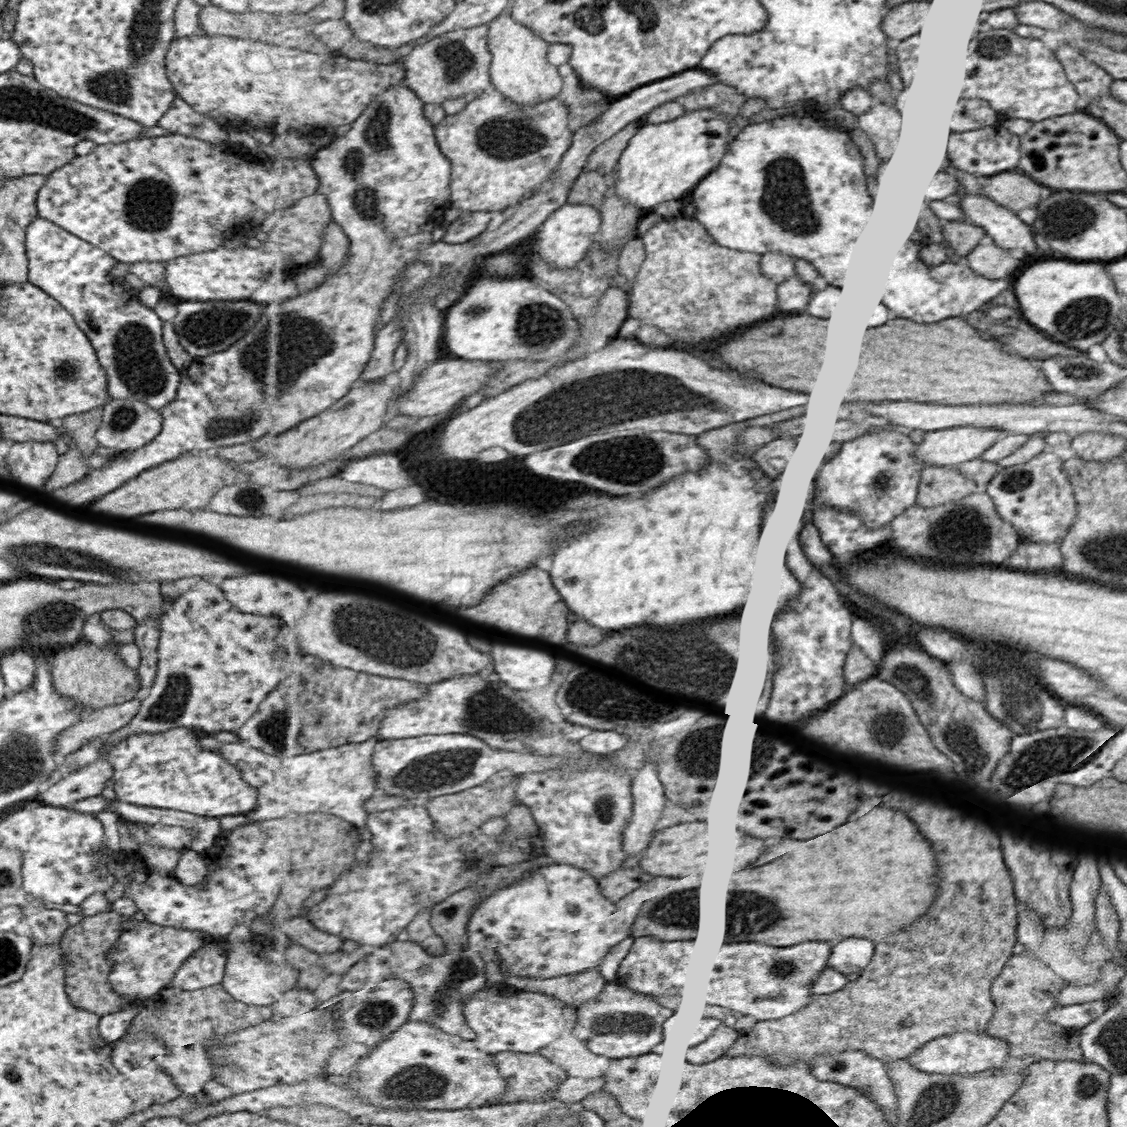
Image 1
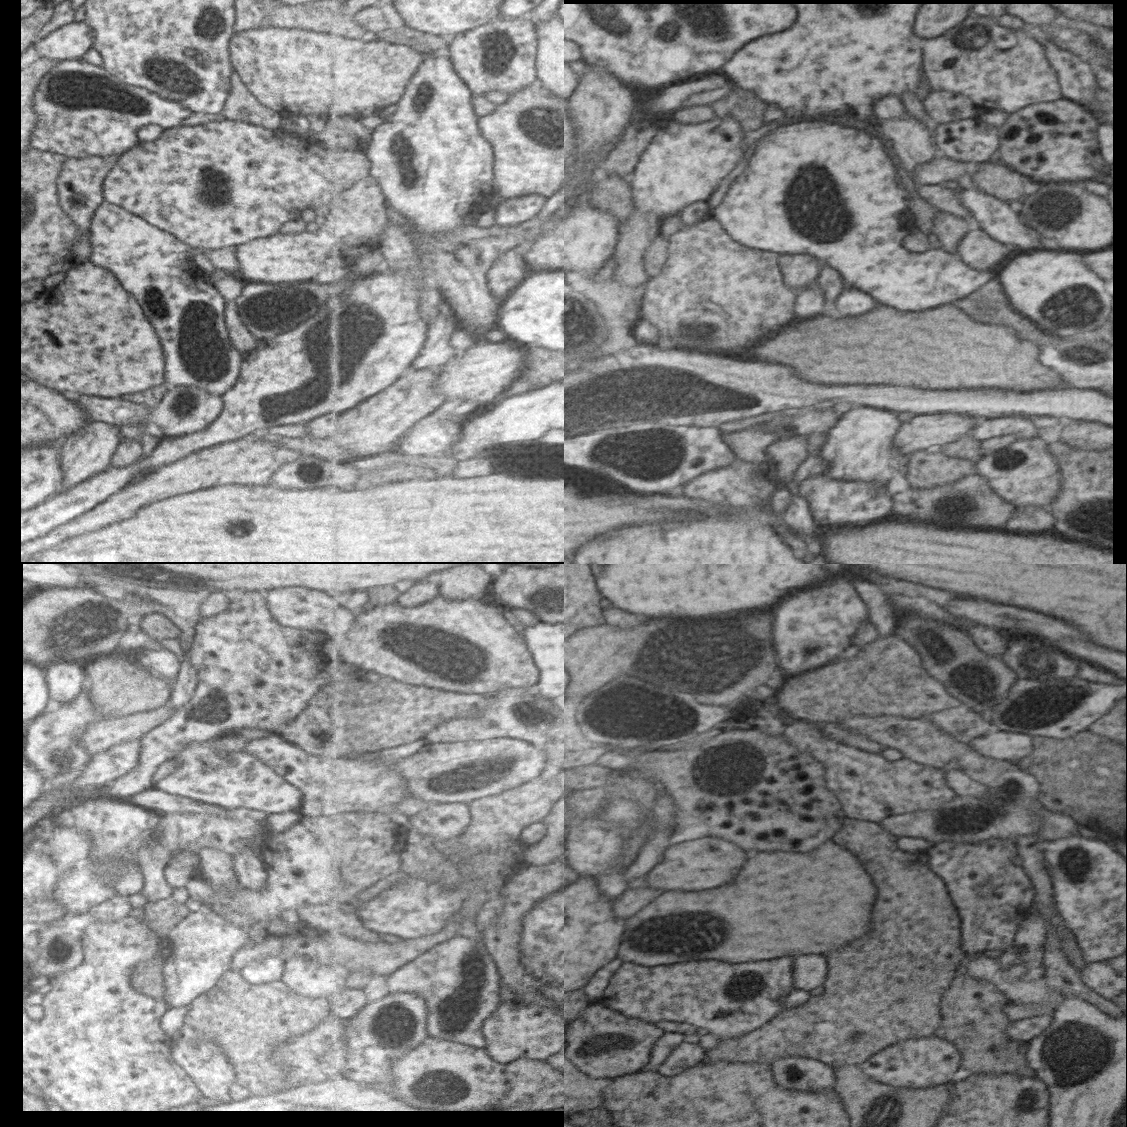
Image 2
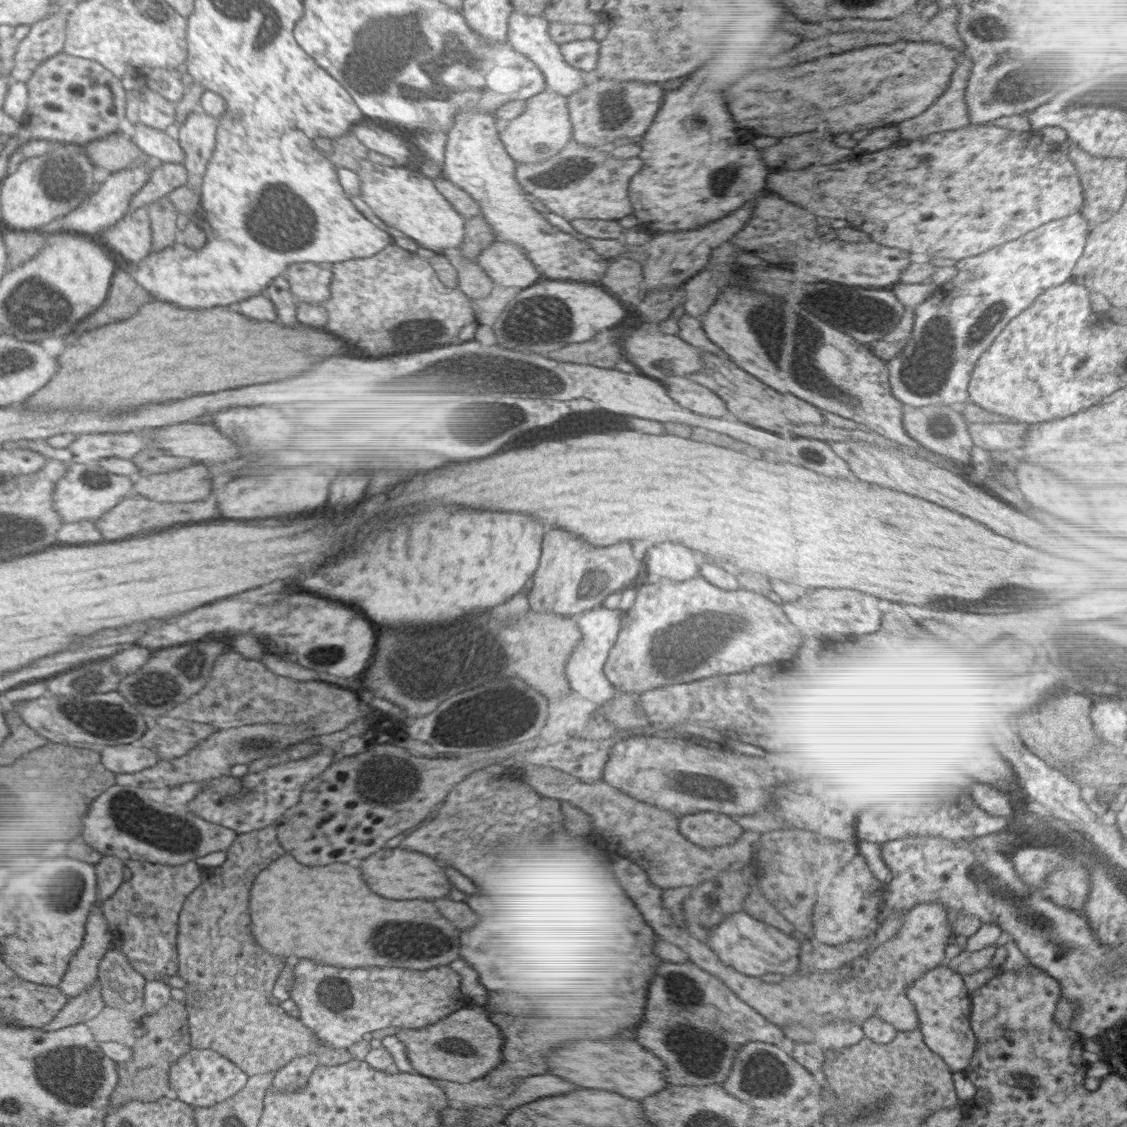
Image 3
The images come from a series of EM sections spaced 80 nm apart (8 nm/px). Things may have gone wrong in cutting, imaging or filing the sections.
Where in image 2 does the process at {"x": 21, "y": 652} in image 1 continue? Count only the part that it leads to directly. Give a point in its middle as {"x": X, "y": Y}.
{"x": 64, "y": 680}

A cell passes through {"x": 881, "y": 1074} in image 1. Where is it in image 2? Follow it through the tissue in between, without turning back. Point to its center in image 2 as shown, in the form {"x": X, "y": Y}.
{"x": 791, "y": 1072}

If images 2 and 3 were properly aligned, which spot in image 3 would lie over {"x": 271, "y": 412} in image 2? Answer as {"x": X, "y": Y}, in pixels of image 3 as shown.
{"x": 850, "y": 406}

